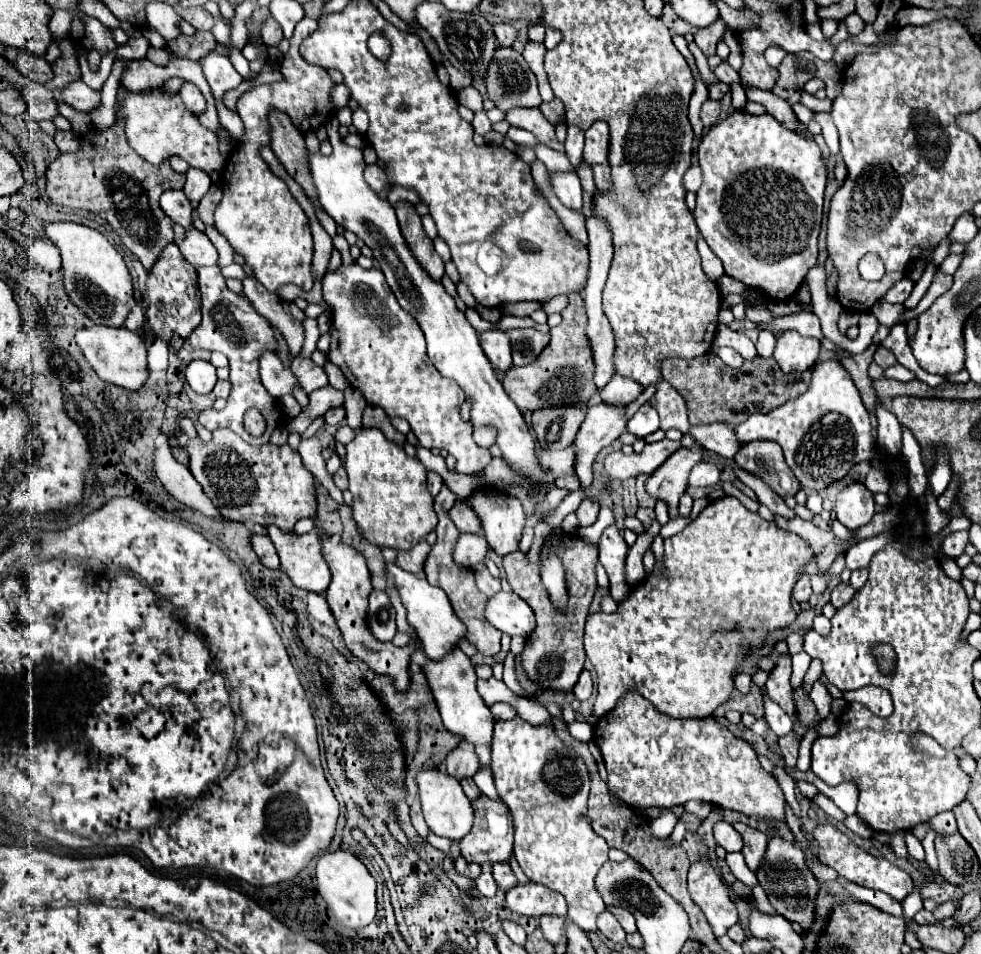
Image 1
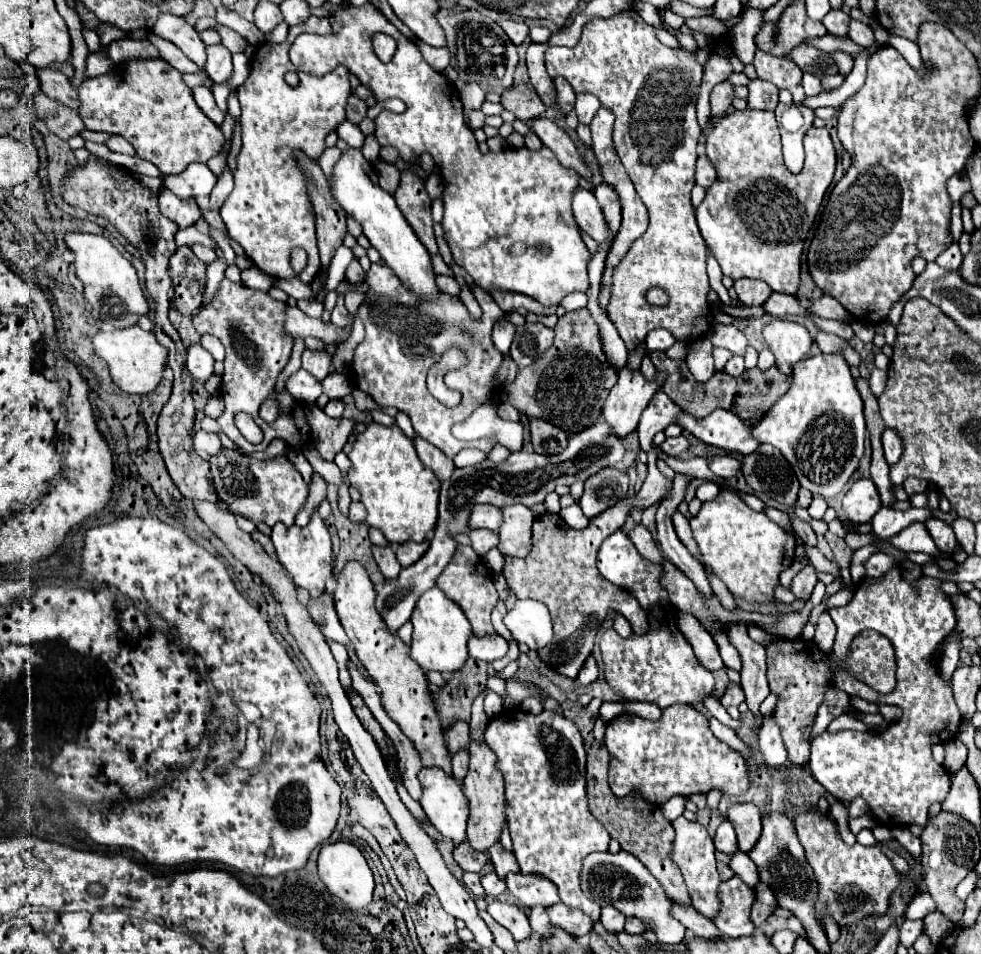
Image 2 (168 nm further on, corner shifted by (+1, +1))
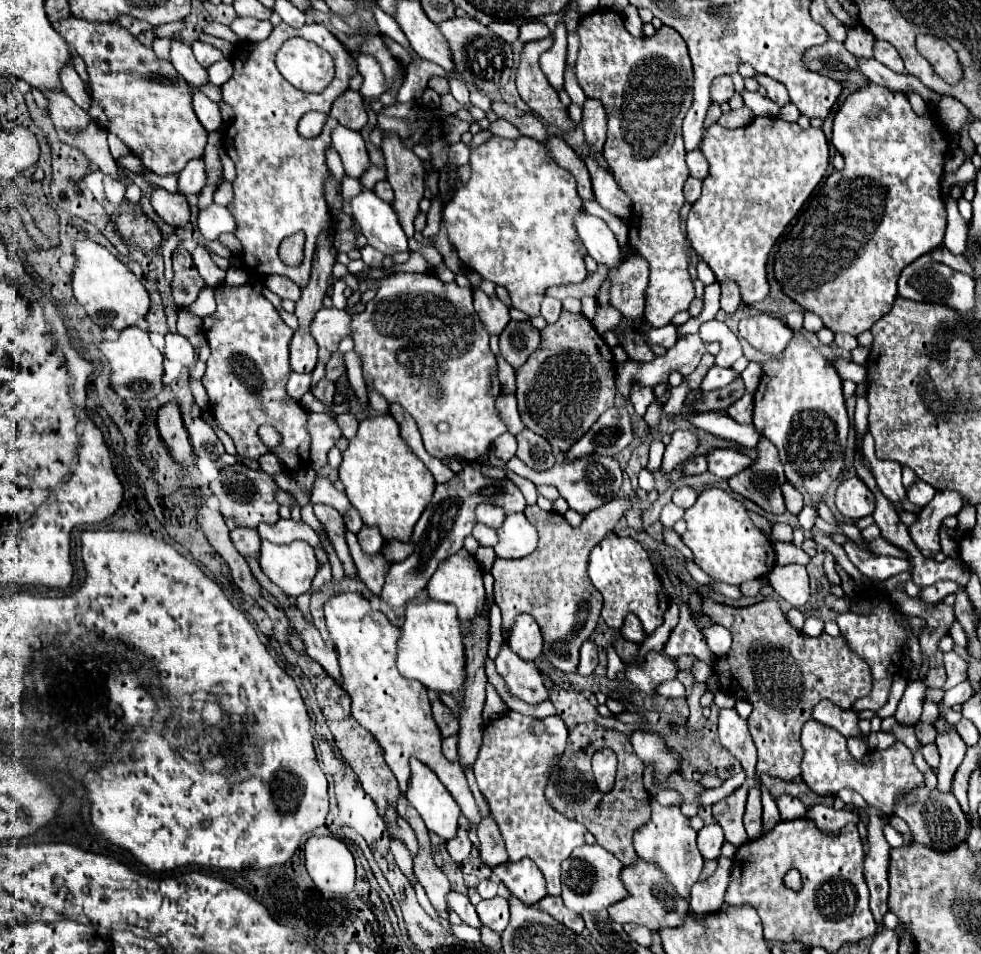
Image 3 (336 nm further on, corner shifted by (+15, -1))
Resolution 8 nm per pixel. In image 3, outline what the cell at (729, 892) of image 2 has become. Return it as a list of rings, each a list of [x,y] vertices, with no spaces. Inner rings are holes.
[[[719,856],[717,860],[717,870],[703,882],[695,882],[691,888],[691,910],[699,916],[711,914],[721,910],[723,896],[729,884],[729,874],[731,874],[731,858]]]

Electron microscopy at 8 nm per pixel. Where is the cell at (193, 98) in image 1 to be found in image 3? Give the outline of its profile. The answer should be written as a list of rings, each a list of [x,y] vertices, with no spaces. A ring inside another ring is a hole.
[[[201,90],[193,92],[193,108],[195,108],[199,122],[203,124],[203,128],[207,132],[215,132],[215,130],[223,128],[219,106],[213,100],[209,100]]]

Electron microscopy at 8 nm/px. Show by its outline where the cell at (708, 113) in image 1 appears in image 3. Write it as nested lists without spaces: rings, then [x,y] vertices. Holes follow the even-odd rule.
[[[725,74],[725,76],[713,80],[713,86],[711,86],[711,100],[713,100],[713,102],[723,104],[723,102],[727,102],[733,94],[735,94],[735,90],[733,90],[733,80],[731,80],[731,76]]]

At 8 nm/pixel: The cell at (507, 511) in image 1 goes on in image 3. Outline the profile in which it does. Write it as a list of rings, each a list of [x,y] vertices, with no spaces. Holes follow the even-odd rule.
[[[523,512],[509,514],[497,534],[499,544],[495,554],[499,558],[525,558],[537,548],[537,530]]]

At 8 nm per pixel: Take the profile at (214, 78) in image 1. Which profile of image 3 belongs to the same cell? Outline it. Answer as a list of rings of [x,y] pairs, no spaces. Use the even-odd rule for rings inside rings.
[[[195,42],[195,44],[191,44],[191,46],[193,46],[193,54],[195,54],[197,62],[199,62],[203,68],[209,68],[211,64],[215,64],[215,62],[219,62],[219,60],[225,58],[225,54],[223,54],[219,48],[211,46],[211,44]]]

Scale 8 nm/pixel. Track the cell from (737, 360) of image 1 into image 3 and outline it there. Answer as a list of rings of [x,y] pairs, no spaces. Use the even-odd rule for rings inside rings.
[[[713,366],[707,376],[703,378],[699,390],[701,392],[709,392],[709,390],[717,390],[717,388],[723,388],[727,386],[729,382],[737,380],[739,378],[739,372],[735,372],[733,368],[719,368],[719,366]]]

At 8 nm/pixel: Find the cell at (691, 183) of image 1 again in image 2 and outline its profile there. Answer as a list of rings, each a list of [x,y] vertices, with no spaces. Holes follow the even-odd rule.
[[[701,156],[701,158],[697,160],[695,182],[697,182],[699,186],[703,186],[703,188],[709,188],[709,186],[713,184],[713,180],[715,180],[715,168],[713,168],[713,164],[709,164],[707,156]]]

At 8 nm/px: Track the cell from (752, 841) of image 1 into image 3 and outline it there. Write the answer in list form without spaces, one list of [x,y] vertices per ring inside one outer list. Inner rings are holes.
[[[739,786],[731,796],[713,804],[713,816],[725,832],[725,840],[733,846],[747,842],[747,832],[743,828],[743,812],[747,802],[747,786]]]

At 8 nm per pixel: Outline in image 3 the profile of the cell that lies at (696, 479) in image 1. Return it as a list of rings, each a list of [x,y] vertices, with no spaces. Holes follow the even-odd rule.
[[[719,448],[715,452],[707,452],[707,458],[709,472],[721,478],[731,478],[753,464],[753,458],[749,458],[745,452],[737,448]]]

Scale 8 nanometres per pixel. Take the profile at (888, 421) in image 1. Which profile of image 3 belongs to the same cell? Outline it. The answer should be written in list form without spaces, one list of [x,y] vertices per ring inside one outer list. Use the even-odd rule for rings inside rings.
[[[877,460],[871,466],[871,472],[877,484],[881,486],[881,492],[887,496],[887,500],[891,500],[897,512],[903,512],[901,502],[905,500],[905,488],[903,488],[899,470],[901,470],[899,462],[887,462],[887,460]]]

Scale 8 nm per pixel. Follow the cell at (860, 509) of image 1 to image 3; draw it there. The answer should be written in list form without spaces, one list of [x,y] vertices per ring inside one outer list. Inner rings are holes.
[[[857,476],[855,478],[847,478],[847,480],[843,480],[839,484],[835,504],[837,504],[837,510],[845,518],[853,518],[853,520],[869,516],[875,510],[873,492]]]

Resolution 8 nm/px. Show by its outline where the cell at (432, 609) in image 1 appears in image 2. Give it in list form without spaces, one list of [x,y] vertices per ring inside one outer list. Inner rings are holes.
[[[437,586],[429,588],[419,600],[411,614],[413,624],[413,640],[411,640],[411,652],[409,656],[427,672],[427,670],[439,670],[439,672],[455,672],[459,670],[467,660],[467,640],[473,636],[471,624],[465,618],[463,610],[449,600]]]

